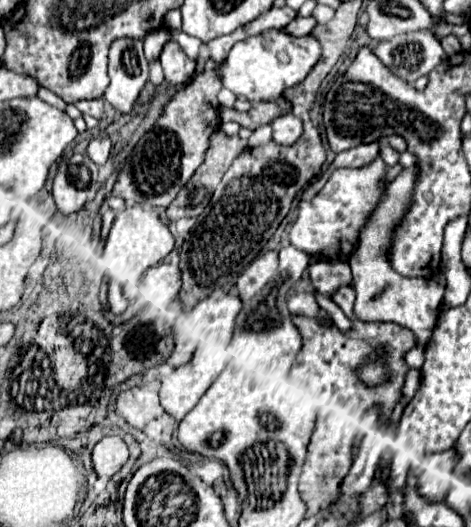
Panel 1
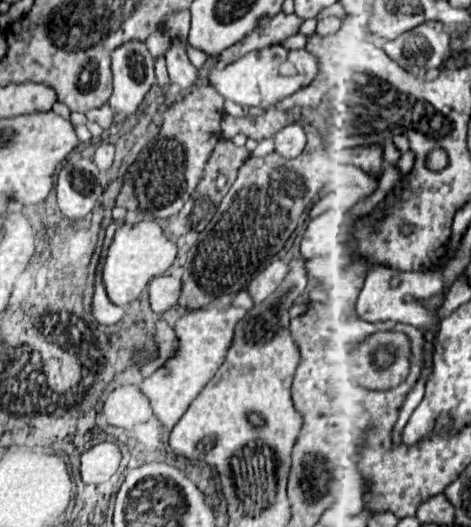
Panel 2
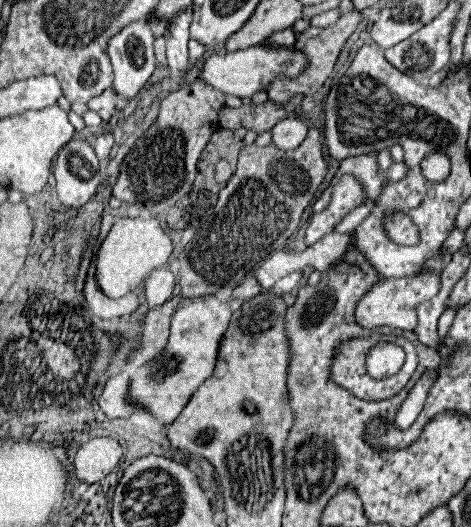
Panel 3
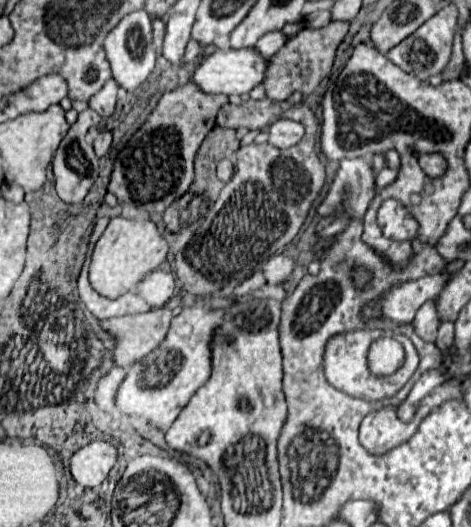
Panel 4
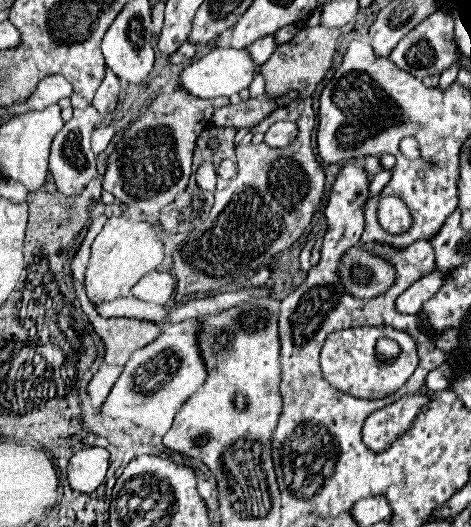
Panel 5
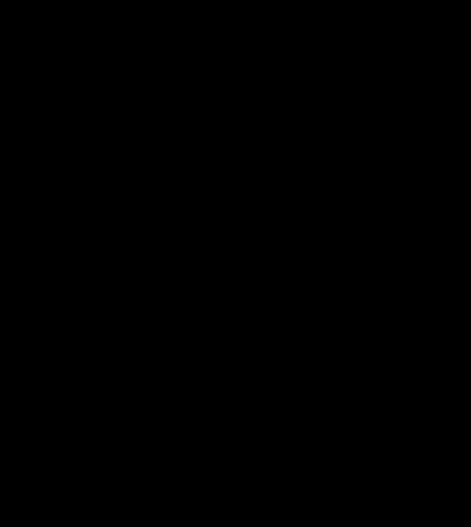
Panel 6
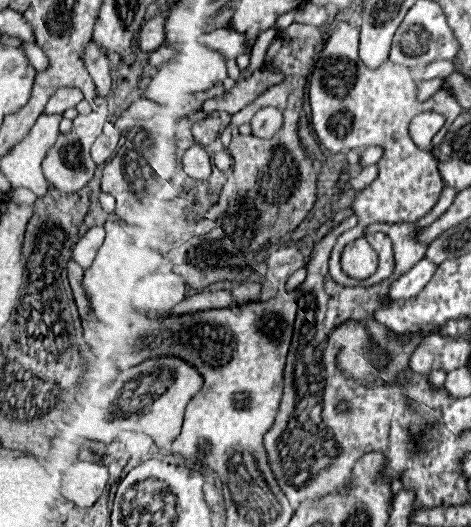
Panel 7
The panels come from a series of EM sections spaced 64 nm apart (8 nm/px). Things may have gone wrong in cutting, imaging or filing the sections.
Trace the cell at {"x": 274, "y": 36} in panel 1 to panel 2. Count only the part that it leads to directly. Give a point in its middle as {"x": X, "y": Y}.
{"x": 262, "y": 78}

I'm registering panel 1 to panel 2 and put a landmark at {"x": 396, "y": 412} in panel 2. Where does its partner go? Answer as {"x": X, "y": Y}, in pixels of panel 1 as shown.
{"x": 389, "y": 416}

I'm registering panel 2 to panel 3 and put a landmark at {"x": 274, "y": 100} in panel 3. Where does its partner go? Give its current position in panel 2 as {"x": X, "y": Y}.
{"x": 274, "y": 107}

